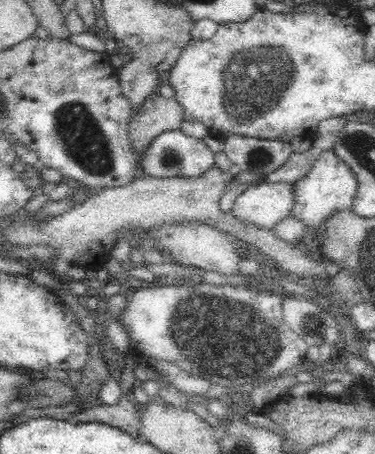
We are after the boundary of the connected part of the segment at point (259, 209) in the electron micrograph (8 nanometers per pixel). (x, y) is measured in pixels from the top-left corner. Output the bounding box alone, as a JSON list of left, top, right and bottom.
[230,183,294,229]

